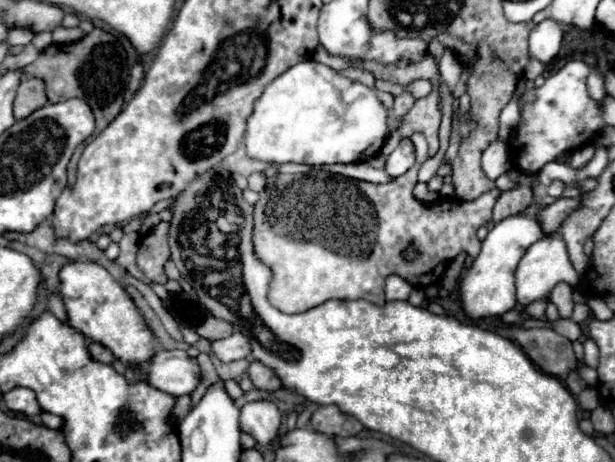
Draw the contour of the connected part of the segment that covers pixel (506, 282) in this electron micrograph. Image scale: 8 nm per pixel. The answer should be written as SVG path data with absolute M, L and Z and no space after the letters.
M528 215L506 217L490 229L488 237L482 241L480 255L472 261L472 267L460 279L460 299L462 299L464 311L468 317L472 317L472 319L498 317L516 305L514 271L516 271L520 259L524 257L526 249L544 237L546 235L544 235L538 219L528 217Z

